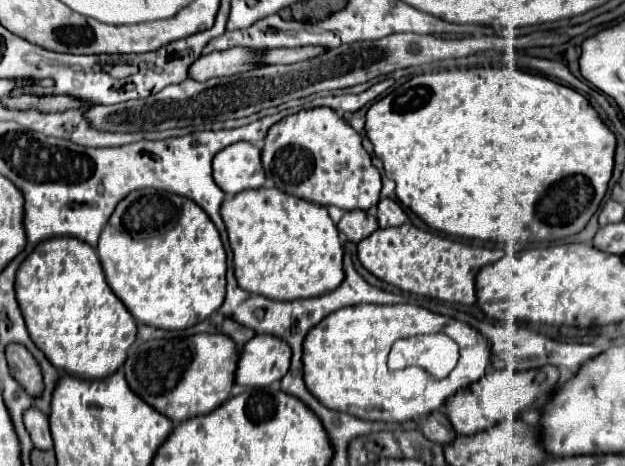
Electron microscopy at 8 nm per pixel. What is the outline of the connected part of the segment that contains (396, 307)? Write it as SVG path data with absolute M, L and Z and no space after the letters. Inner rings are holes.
M356 304L336 310L314 326L304 340L304 382L308 390L328 408L348 412L370 422L408 422L420 420L436 412L450 396L468 388L486 376L492 364L488 340L476 328L450 316L434 314L412 304ZM442 332L460 346L460 360L456 368L442 380L428 376L424 370L406 368L400 372L388 370L388 350L404 336Z

